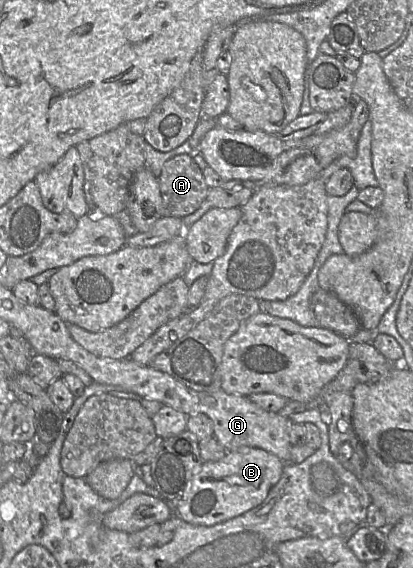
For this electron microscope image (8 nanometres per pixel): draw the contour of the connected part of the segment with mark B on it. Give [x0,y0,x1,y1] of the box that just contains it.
[171,446,284,526]

